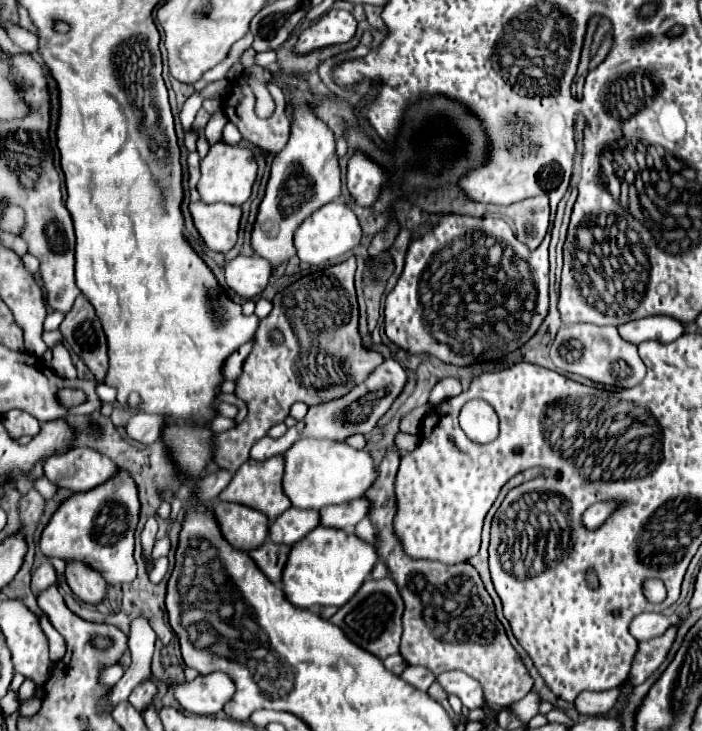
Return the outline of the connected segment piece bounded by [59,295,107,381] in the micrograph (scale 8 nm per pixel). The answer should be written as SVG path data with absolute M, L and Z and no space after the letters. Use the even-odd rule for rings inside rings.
M83 295L75 299L59 331L63 333L63 341L85 361L93 375L103 381L107 373L107 339L93 305L89 305Z

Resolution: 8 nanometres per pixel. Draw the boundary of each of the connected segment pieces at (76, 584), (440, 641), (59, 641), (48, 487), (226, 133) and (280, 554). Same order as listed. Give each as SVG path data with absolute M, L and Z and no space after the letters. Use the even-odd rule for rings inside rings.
M67 561L65 579L71 591L85 603L101 603L105 599L105 579L83 561Z
M395 453L385 457L377 465L373 487L369 487L363 497L369 499L369 519L377 529L377 555L385 559L389 575L397 583L399 595L405 603L401 655L409 665L429 667L435 675L459 669L481 683L489 705L511 705L531 691L533 679L527 675L527 669L509 643L501 621L495 617L493 601L485 591L479 573L467 563L443 565L437 561L409 559L403 553L399 539L393 535L393 481L397 467L399 457Z
M45 615L41 617L41 629L43 629L43 633L47 637L47 643L49 643L49 659L59 661L63 657L63 653L65 653L63 637L53 629L53 625L49 623L49 619Z
M39 477L39 479L33 483L33 489L37 489L45 499L49 499L49 497L55 493L55 485L53 485L49 479L45 479L45 477Z
M227 123L225 125L225 129L223 129L223 141L225 143L229 143L229 145L237 145L237 143L241 143L241 133L237 131L237 127L233 127L233 123Z
M265 541L261 547L249 551L249 557L257 563L257 567L259 567L273 583L279 583L279 581L281 581L283 565L285 565L287 555L289 555L289 549L291 549L291 547L281 547L281 545L275 545L275 543L271 543L271 541Z

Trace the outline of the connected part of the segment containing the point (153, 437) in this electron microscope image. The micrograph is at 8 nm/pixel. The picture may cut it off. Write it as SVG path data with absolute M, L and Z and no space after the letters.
M137 413L129 419L125 429L127 429L127 435L131 439L141 441L145 445L151 445L161 437L161 431L165 429L165 415Z

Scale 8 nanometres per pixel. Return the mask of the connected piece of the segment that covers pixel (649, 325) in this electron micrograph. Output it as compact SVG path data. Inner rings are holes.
M655 315L655 317L643 317L643 319L629 321L625 325L619 325L619 333L635 345L639 345L645 339L671 343L673 339L685 333L685 325L673 317Z

